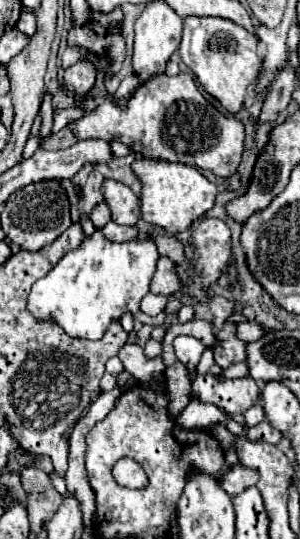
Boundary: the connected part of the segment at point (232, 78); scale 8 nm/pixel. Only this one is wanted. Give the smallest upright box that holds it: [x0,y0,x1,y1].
[179,17,263,115]

